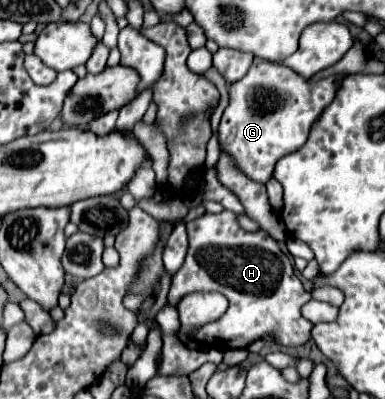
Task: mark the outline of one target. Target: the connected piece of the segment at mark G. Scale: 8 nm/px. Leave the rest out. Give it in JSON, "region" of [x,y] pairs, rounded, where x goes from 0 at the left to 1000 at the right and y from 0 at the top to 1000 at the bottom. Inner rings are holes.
{"region":[[[681,153],[655,163],[634,198],[597,213],[597,258],[571,303],[571,373],[592,378],[649,449],[691,459],[722,398],[795,358],[810,308],[862,258],[888,198],[894,188],[868,188],[810,213],[732,158]],[[686,243],[691,258],[681,268],[675,253]]]}

